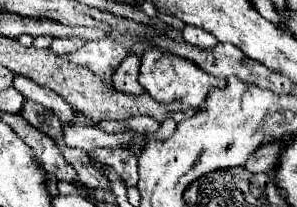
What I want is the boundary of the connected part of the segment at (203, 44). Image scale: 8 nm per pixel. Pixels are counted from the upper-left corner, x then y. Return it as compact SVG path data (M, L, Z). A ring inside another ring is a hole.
M185 26L183 38L185 38L185 42L199 46L199 48L213 48L217 44L217 38L213 38L213 34L209 34L197 26Z

